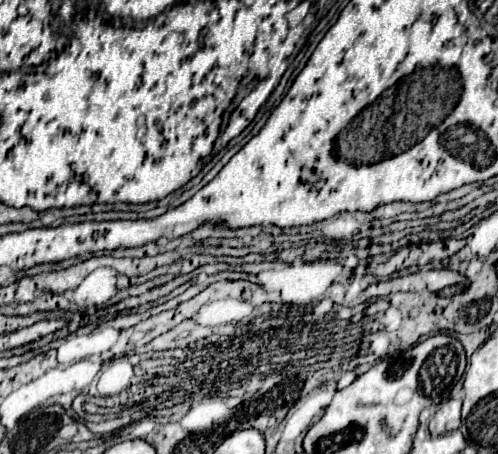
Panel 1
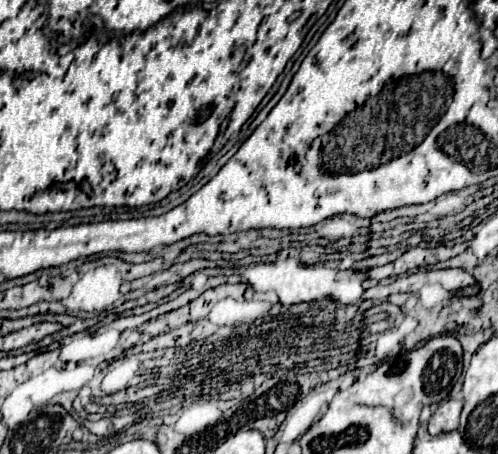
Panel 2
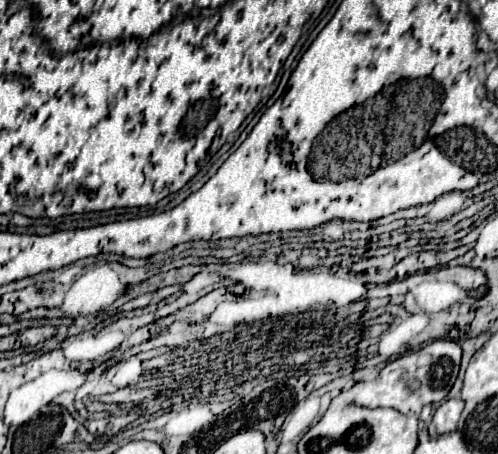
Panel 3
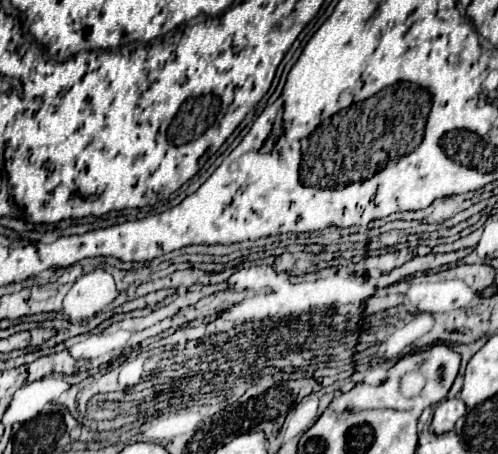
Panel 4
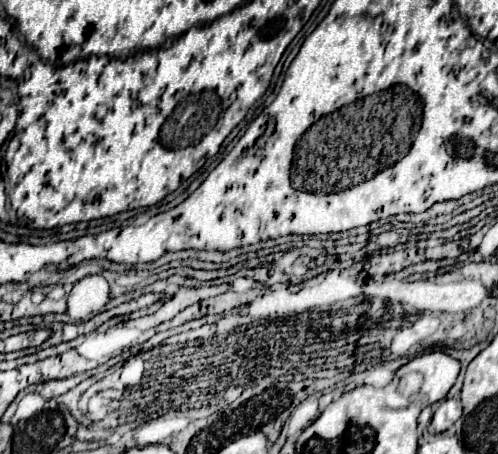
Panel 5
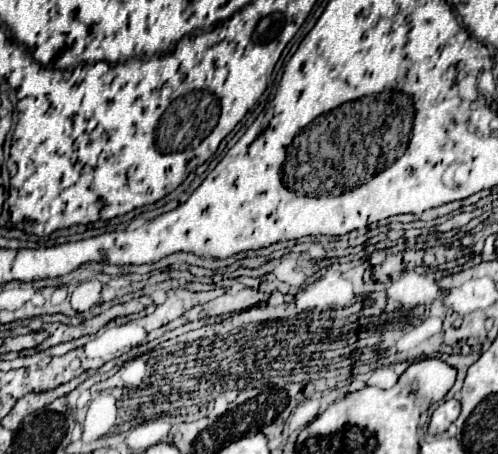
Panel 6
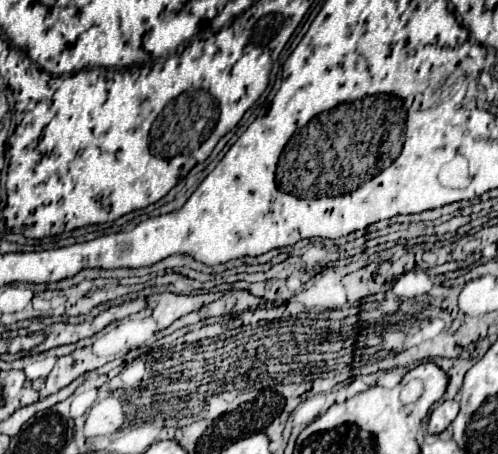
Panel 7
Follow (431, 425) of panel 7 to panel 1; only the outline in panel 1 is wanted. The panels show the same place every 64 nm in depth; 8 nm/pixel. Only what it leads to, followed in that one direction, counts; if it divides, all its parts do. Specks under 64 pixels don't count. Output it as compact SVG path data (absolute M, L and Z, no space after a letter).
M446 400L438 406L438 412L430 420L430 434L438 436L460 428L460 408L462 400Z

